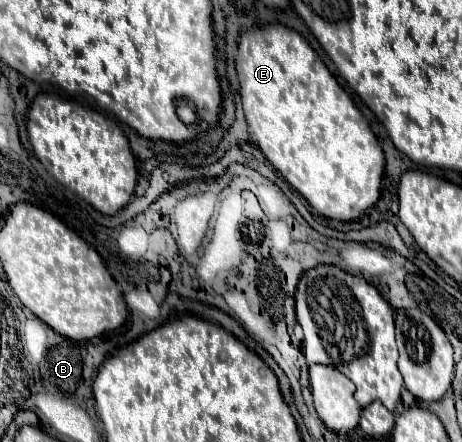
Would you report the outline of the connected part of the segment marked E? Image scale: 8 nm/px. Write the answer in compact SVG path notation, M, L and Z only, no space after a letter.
M279 23L266 25L265 29L253 27L245 31L239 39L235 65L243 111L257 147L319 215L337 221L353 221L379 201L385 171L383 149L351 97L297 31Z

